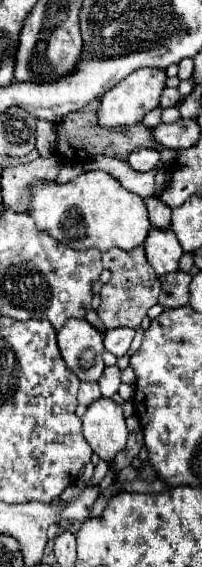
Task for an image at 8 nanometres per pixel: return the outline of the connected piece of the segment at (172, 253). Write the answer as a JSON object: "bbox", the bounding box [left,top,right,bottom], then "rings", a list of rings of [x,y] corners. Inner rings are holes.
{"bbox":[145,227,183,277],"rings":[[[153,227],[145,241],[145,253],[147,253],[151,267],[161,277],[165,273],[177,271],[183,249],[171,229],[155,229]]]}

